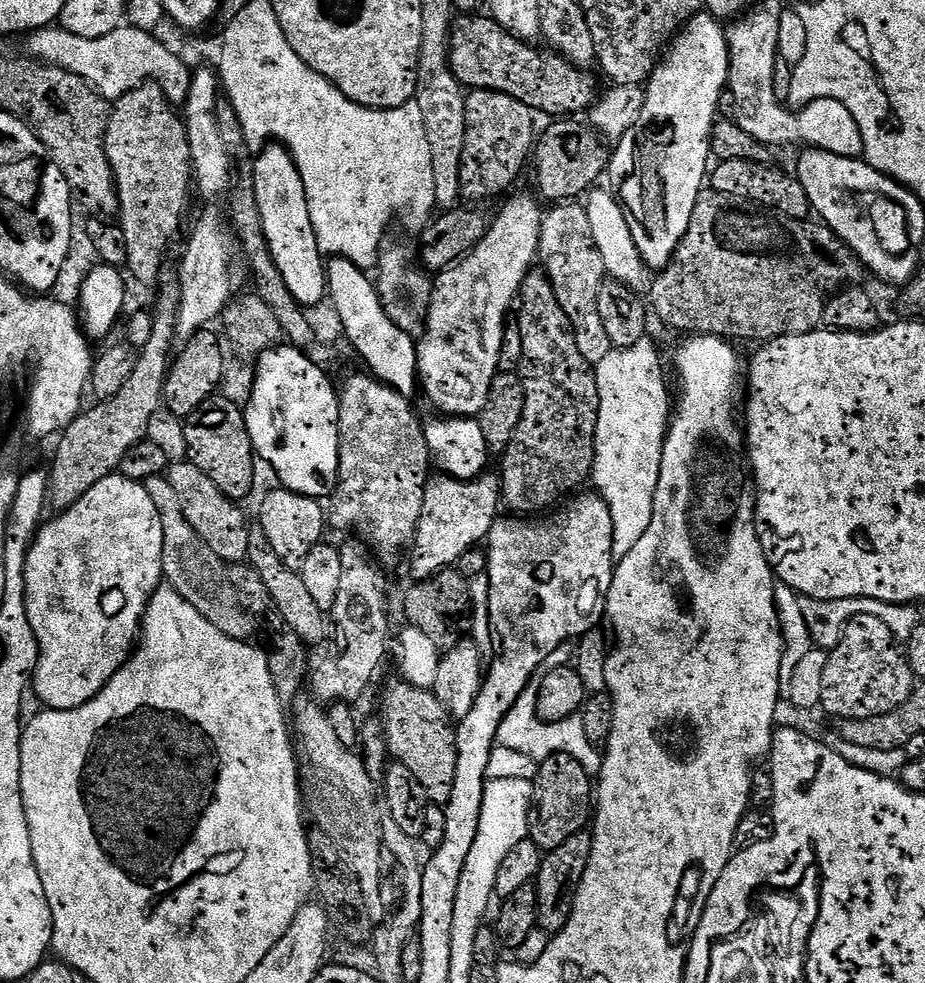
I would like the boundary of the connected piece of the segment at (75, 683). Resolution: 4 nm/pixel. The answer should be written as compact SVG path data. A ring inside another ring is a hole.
M113 474L102 478L102 482L98 482L98 486L94 486L90 490L86 490L86 494L82 494L82 498L78 498L78 502L74 502L74 506L63 509L59 514L56 514L52 521L50 520L36 533L36 540L26 558L26 610L30 614L30 626L34 626L34 634L40 643L40 661L34 677L34 692L36 688L36 696L44 703L41 705L45 709L61 712L62 710L81 708L86 702L90 702L108 685L114 678L114 674L118 674L120 669L128 663L134 651L134 645L137 643L138 633L142 628L148 600L162 584L164 574L162 518L158 518L158 509L154 507L154 501L150 498L150 494L146 494L141 481Z

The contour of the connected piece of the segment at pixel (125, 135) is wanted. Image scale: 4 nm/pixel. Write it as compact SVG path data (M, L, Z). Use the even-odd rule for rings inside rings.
M149 82L138 86L111 105L104 149L108 165L112 168L112 176L116 179L116 193L120 199L118 226L124 231L127 271L132 271L138 283L155 285L161 279L160 271L164 268L168 247L184 224L184 215L188 212L188 195L194 192L190 142L181 113L169 102L158 85Z

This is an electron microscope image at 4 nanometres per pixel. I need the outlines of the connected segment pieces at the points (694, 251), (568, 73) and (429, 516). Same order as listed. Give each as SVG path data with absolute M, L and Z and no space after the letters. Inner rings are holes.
M705 190L700 193L698 202L694 206L694 214L690 218L690 226L686 230L686 234L682 237L682 239L680 239L680 245L678 246L678 250L676 251L675 256L672 257L669 264L667 264L664 268L659 269L659 271L655 273L656 281L654 281L652 284L652 304L650 300L650 308L654 313L655 319L657 316L657 318L660 319L666 327L676 327L678 331L684 332L680 334L695 334L697 336L721 336L723 340L727 340L729 342L737 342L736 340L760 340L756 342L767 342L769 340L776 339L777 336L801 336L807 332L817 331L817 329L823 325L824 305L827 304L828 298L830 296L835 296L836 293L839 292L842 288L859 285L861 283L860 275L865 275L866 272L864 265L860 263L860 259L857 258L856 255L854 255L854 253L850 250L850 246L846 246L846 242L842 242L842 238L835 236L835 234L832 233L832 231L830 231L830 229L827 228L823 222L815 222L816 224L812 224L813 222L809 222L808 220L789 220L787 216L773 214L768 210L752 210L756 212L747 212L747 210L744 208L747 207L741 206L739 203L737 203L737 201L733 200L731 196L723 196L722 194L718 194L717 192L713 192L711 190Z
M460 14L455 17L452 25L448 61L452 73L465 89L487 88L489 92L510 94L510 98L518 98L518 102L527 108L552 116L548 118L580 114L576 112L587 113L598 99L596 80L591 76L593 73L577 68L558 52L536 46L535 43L519 40L510 34L491 15Z
M436 474L429 479L422 498L422 514L418 518L412 552L412 580L428 580L442 570L459 565L459 560L475 544L483 545L501 511L500 477L485 474L476 480L455 480L453 476Z

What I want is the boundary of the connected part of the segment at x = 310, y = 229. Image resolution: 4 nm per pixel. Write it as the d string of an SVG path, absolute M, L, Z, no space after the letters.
M273 142L252 161L254 174L254 194L258 198L258 214L262 214L262 230L286 282L286 290L301 306L316 304L326 296L326 260L318 246L314 234L314 222L310 222L310 206L306 206L306 188L302 186L302 176L287 148Z

